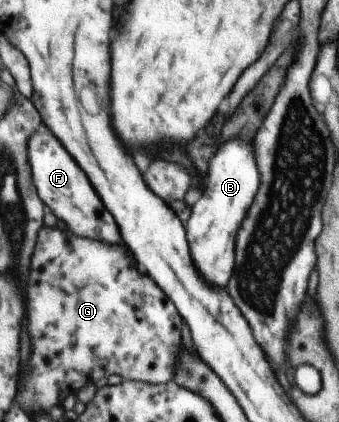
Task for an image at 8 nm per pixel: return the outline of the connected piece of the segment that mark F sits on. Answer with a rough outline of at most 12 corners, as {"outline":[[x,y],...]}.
{"outline":[[48,132],[30,138],[34,186],[76,236],[124,240],[86,174]]}

